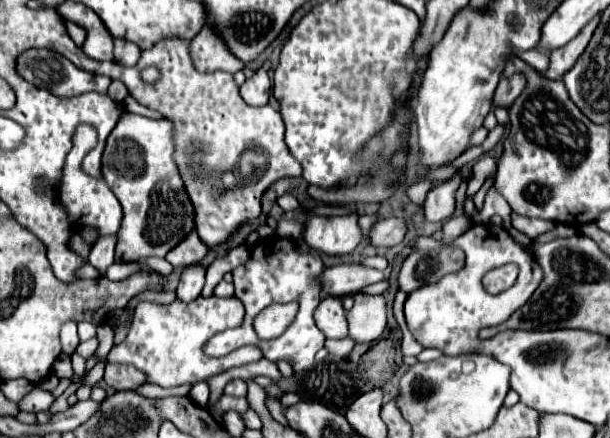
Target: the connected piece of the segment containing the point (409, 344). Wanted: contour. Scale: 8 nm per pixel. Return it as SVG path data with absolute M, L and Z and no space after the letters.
M397 313L397 319L399 319L399 325L401 325L401 329L403 329L403 355L419 355L421 353L421 345L413 339L413 335L411 335L411 331L407 329L407 325L405 325L405 321L403 321L403 313Z

